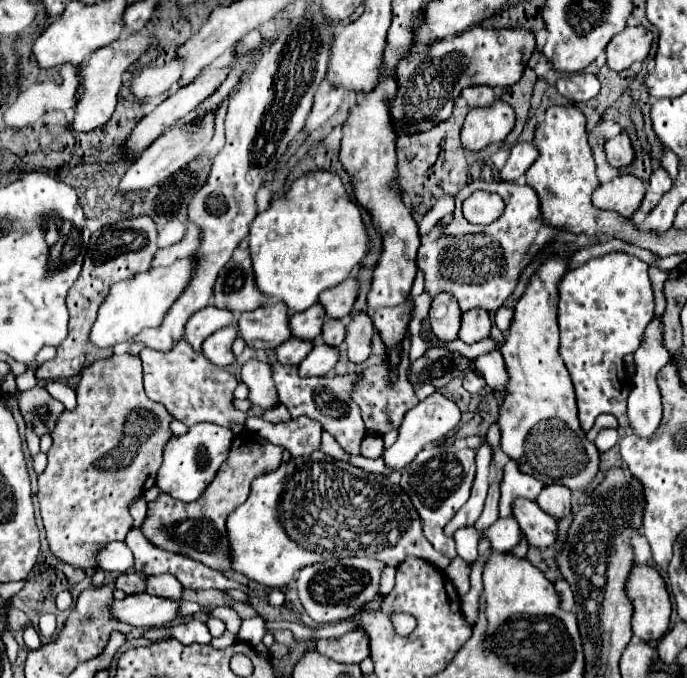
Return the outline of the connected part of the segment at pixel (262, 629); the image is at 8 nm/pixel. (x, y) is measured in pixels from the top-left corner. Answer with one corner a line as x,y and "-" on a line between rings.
254,616
254,618
246,618
242,622
242,628
240,628
238,638
256,648
262,642
264,634
266,634
266,622
264,622
264,618
256,618

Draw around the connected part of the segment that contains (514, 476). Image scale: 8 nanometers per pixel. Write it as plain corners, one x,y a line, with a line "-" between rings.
508,462
504,466
504,478
500,482
500,504
498,504
498,514
500,518
512,518
512,502
516,498
528,498
528,500
536,500
540,490
542,490
542,482
526,476
518,470
516,462

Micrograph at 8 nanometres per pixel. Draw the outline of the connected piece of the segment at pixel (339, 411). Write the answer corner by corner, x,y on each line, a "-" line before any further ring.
276,352
268,354
278,398
280,402
288,408
292,418
298,418
300,414
306,414
322,424
326,432
330,432
336,442
350,454
358,454
358,446
364,438
364,422
360,416
360,408
356,402
352,402
352,390
356,388
356,382
360,382
360,374
344,374
344,376
334,376
334,378
302,378
298,374
298,366
284,366
276,362

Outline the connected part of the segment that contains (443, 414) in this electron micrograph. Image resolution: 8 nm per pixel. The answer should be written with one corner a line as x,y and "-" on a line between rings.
434,392
434,394
428,396
426,400
418,402
418,406
414,406
412,410
408,410
408,414
404,416
404,420
402,420
402,424
400,424
398,440
396,440
390,448
384,450
384,460
386,460
386,464
394,470
390,476
387,476
388,480
390,480
392,484
399,484
401,479
400,472
404,466
410,464
410,462
416,458
416,454
418,454
426,444
432,444
432,442
440,440
446,432
450,432
452,428
456,428
458,422
460,422
460,410
458,410
458,406
456,406
452,400
448,400
446,396
442,396
440,392

